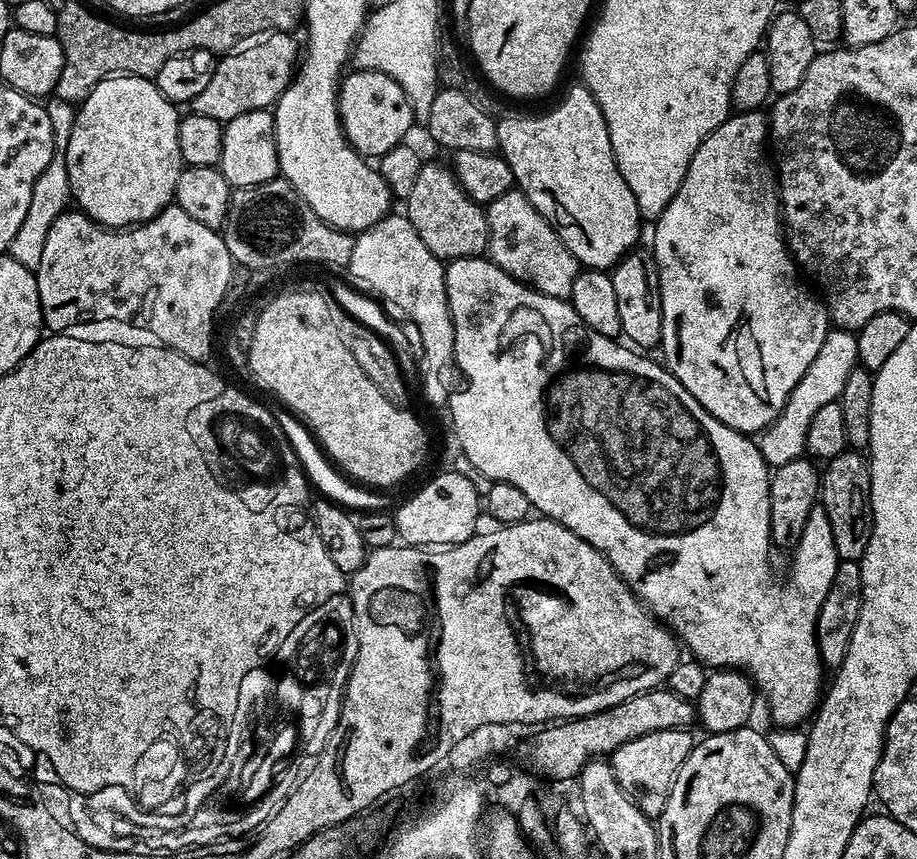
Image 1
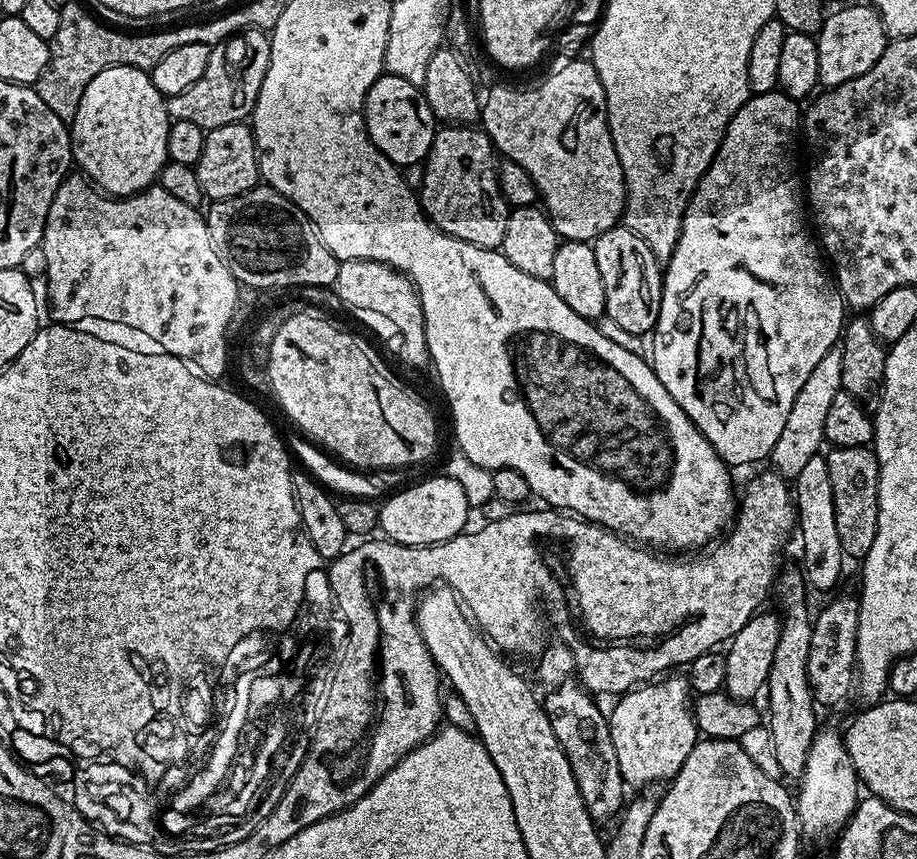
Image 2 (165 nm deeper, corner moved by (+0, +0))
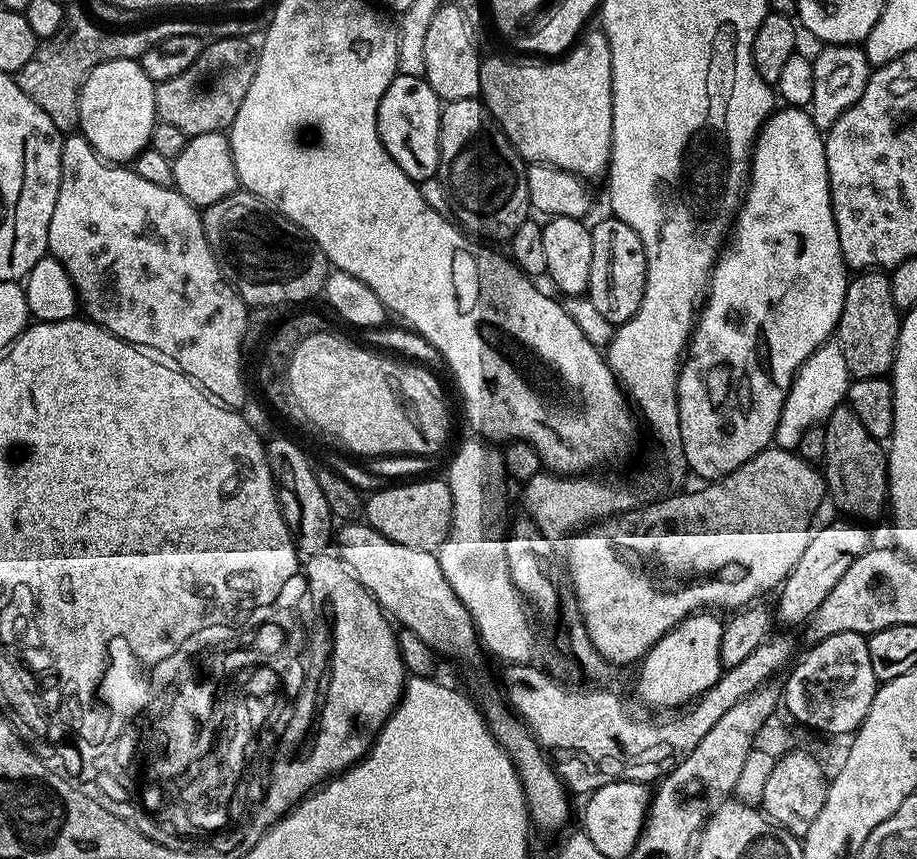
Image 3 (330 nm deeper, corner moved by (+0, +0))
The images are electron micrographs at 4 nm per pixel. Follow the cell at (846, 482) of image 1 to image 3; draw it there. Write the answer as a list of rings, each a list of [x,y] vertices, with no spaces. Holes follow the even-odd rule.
[[[847,406],[835,408],[822,425],[826,434],[822,475],[827,495],[842,511],[845,517],[860,522],[869,522],[875,516],[885,515],[888,498],[888,457],[881,441],[874,439],[862,426],[858,414]]]

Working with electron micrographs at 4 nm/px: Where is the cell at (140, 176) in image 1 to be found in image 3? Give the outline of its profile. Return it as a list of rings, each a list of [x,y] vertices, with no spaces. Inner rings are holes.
[[[115,60],[102,62],[86,77],[80,88],[80,126],[79,131],[90,142],[96,155],[109,162],[131,162],[143,148],[149,147],[152,127],[158,123],[156,115],[156,90],[154,81],[134,60]]]

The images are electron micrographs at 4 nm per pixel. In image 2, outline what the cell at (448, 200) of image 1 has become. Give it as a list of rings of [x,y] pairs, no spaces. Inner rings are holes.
[[[449,124],[447,126],[440,126],[436,129],[436,137],[428,151],[428,159],[423,161],[424,166],[424,181],[422,182],[418,191],[418,199],[420,201],[421,209],[425,216],[434,227],[442,230],[447,236],[458,238],[462,242],[470,242],[479,248],[490,248],[493,250],[499,249],[502,238],[506,238],[506,222],[508,221],[508,213],[510,205],[508,200],[502,194],[500,183],[498,182],[498,174],[496,169],[498,167],[498,153],[495,146],[492,144],[492,139],[488,137],[488,133],[480,126],[469,126],[466,124]]]

